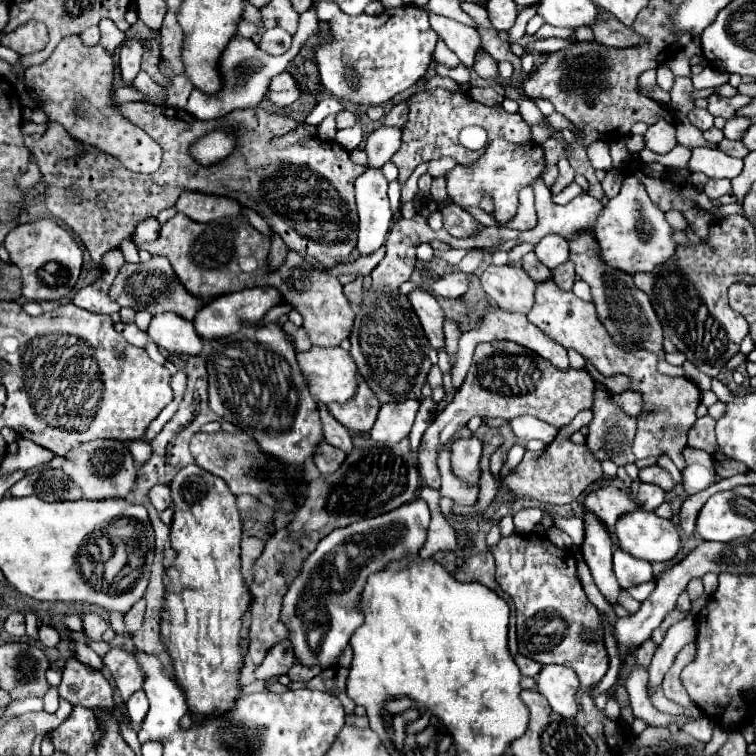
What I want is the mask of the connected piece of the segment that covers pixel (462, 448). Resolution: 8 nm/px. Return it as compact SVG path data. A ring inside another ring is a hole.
M475 436L457 438L451 442L451 468L455 476L459 476L469 484L477 484L481 448L483 448L483 442Z

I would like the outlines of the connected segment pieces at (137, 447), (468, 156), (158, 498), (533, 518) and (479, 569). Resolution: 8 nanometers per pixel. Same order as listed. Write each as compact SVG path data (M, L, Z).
M145 440L129 442L129 450L131 450L131 454L133 454L133 458L135 458L137 464L147 462L149 456L151 456L151 446L149 446L149 442L145 442Z
M429 90L429 92L417 92L411 100L409 100L409 118L403 130L403 144L401 148L393 154L393 162L399 168L399 182L405 184L407 178L411 176L411 172L415 170L417 164L427 162L427 160L435 160L441 156L453 156L457 160L457 164L469 164L475 162L481 156L481 150L467 150L465 146L459 144L459 132L465 126L481 126L487 132L487 140L495 140L495 138L503 138L509 142L533 142L533 134L531 128L523 122L523 118L505 112L503 108L489 108L483 106L479 102L473 102L463 90Z
M155 486L149 492L151 504L157 508L157 512L163 512L165 508L171 506L171 494L169 494L169 486Z
M521 508L519 512L513 514L513 520L515 520L515 530L517 532L523 532L523 534L529 534L533 530L533 526L541 520L541 510L539 508Z
M479 552L475 556L471 556L457 572L455 578L459 582L479 582L485 584L487 588L495 590L497 594L503 594L503 590L499 588L499 584L495 582L495 560L491 556L491 552Z

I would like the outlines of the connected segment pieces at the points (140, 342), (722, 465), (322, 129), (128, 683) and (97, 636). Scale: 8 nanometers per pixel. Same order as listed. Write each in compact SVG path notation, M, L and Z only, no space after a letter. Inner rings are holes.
M121 321L113 323L117 332L123 334L123 337L137 347L145 348L148 340L148 335L136 326L135 323L124 324Z
M726 458L722 461L715 461L715 471L722 478L730 478L740 473L746 473L748 468L742 462Z
M327 116L321 124L317 124L317 138L321 140L333 140L335 138L335 116Z
M115 646L105 654L103 662L105 662L107 670L113 674L123 700L129 700L129 696L133 692L141 690L145 676L141 674L141 668L137 666L135 650L127 650L125 646Z
M85 612L83 614L83 630L93 638L93 640L101 640L101 634L109 628L109 622L105 618L101 618L97 612Z

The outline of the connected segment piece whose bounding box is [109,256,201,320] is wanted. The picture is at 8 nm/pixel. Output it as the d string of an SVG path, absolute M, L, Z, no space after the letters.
M153 256L149 262L125 264L123 270L117 274L109 294L115 302L123 302L123 306L129 306L133 310L149 310L151 314L169 310L187 320L193 320L195 312L201 308L201 302L197 302L197 298L193 298L183 288L183 284L177 280L173 268L169 266L169 260L165 256Z

